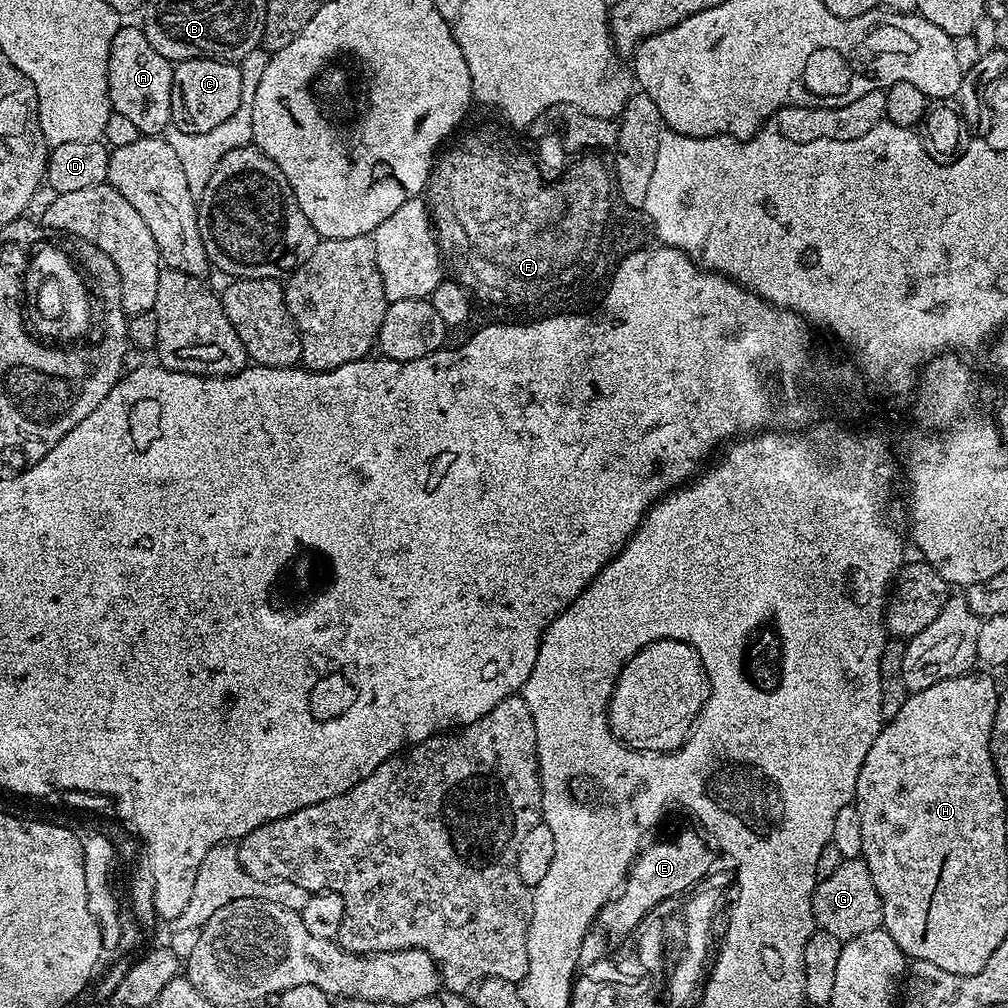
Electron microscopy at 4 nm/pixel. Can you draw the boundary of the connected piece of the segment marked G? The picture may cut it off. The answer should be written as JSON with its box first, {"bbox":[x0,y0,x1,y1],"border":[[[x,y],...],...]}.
{"bbox":[812,858,883,942],"border":[[[863,858],[844,860],[838,870],[830,874],[830,878],[817,883],[812,895],[812,916],[819,931],[834,934],[834,938],[841,942],[858,938],[858,934],[866,934],[866,930],[874,930],[883,925],[882,902]]]}

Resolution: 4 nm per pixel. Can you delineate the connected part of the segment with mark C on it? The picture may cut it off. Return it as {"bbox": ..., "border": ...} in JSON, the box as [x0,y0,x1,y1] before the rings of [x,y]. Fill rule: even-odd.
{"bbox":[171,57,242,134],"border":[[[195,57],[177,63],[172,69],[171,123],[186,134],[206,134],[214,126],[222,126],[226,118],[238,110],[242,98],[240,65],[219,59]],[[184,116],[188,120],[184,120]]]}

